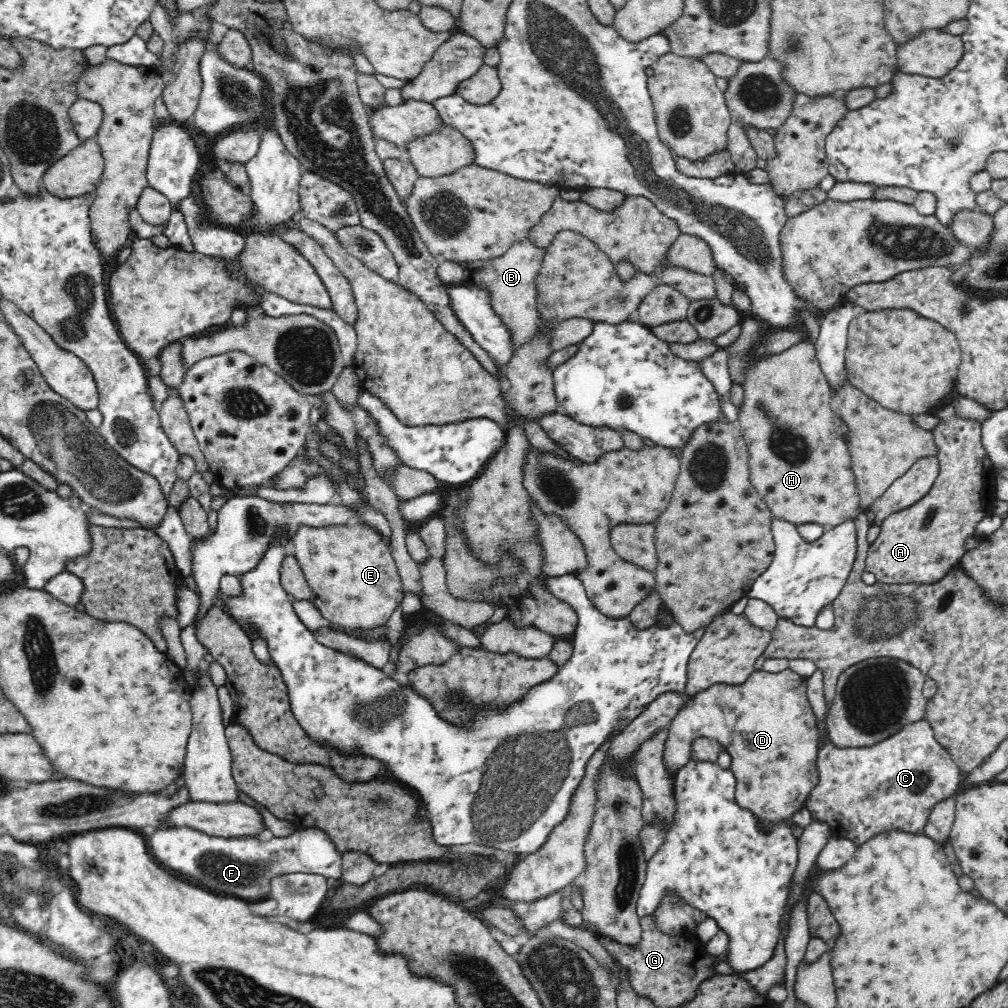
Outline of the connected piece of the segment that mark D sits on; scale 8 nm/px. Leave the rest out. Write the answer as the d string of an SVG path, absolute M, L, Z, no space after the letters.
M787 668L778 673L756 670L744 684L714 684L694 696L689 696L678 710L674 720L667 728L663 760L668 775L679 777L691 759L692 740L707 736L717 740L726 748L732 762L731 772L736 777L737 804L750 811L761 824L770 822L790 822L790 816L806 807L813 789L819 784L817 754L820 745L820 729L816 723L810 701L807 697L806 678Z

